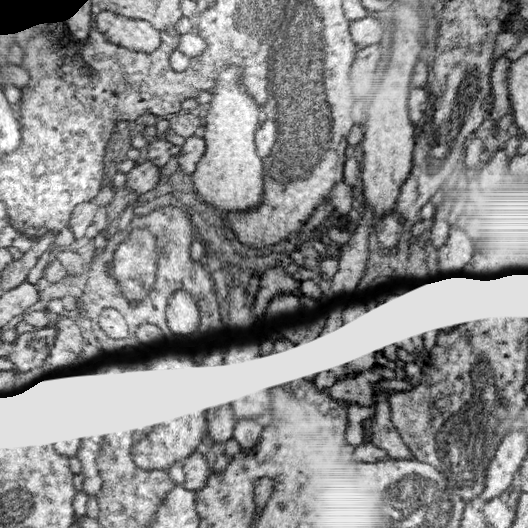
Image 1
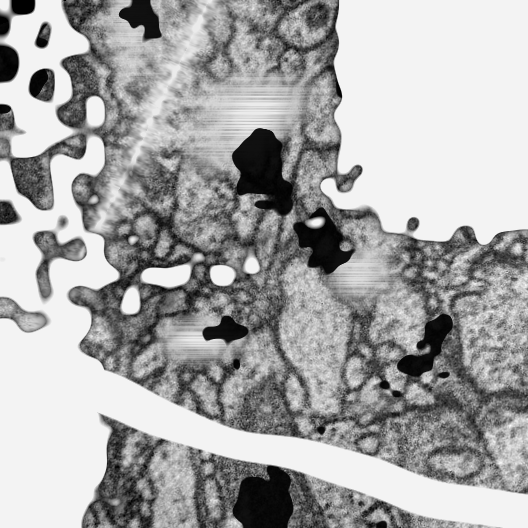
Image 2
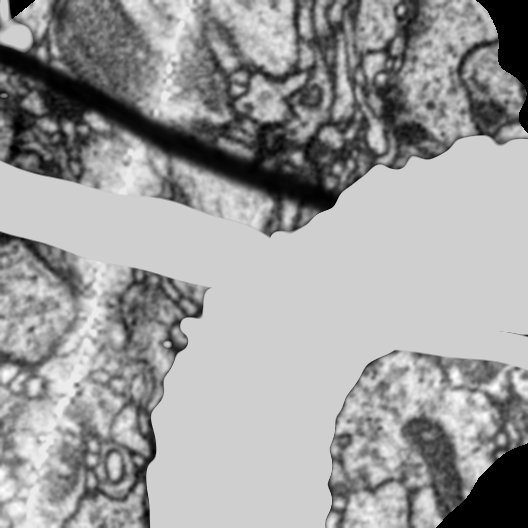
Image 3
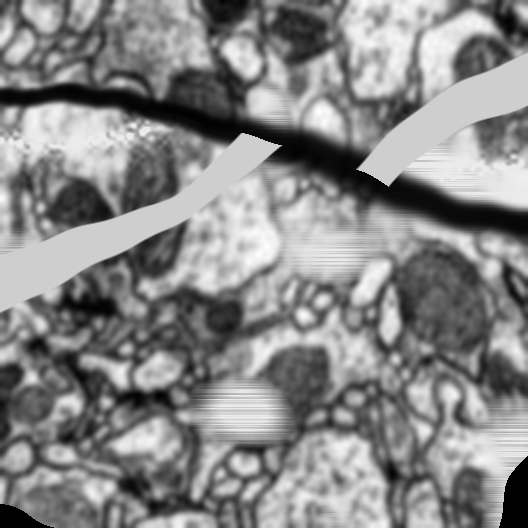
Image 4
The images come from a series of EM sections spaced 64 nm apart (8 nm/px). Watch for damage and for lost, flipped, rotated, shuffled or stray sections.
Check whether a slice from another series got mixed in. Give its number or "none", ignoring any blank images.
4

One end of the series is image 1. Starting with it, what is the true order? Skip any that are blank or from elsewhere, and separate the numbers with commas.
1, 2, 3

